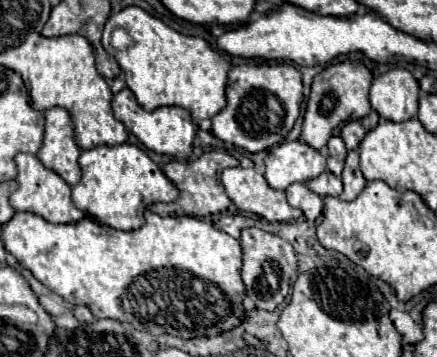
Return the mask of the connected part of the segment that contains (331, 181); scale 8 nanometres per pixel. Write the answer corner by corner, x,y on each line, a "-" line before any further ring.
328,170
324,174
312,178
310,182
306,182
306,186
320,198
342,194
342,180
338,176
334,176
332,172
328,172

